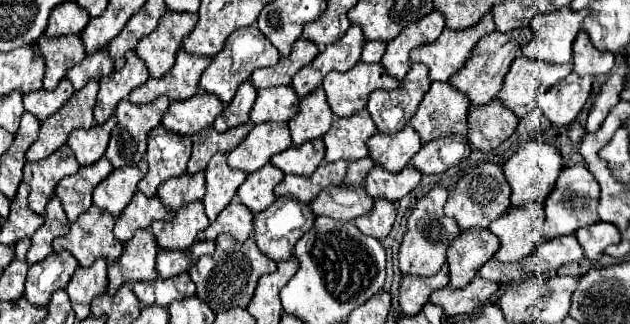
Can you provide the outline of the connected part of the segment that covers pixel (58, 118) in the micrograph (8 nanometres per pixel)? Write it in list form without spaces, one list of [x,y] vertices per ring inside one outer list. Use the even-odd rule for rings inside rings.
[[[89,81],[81,91],[75,91],[73,97],[51,117],[41,121],[41,131],[37,141],[27,151],[27,161],[41,161],[63,147],[75,129],[91,129],[93,107],[97,101],[99,83]]]

